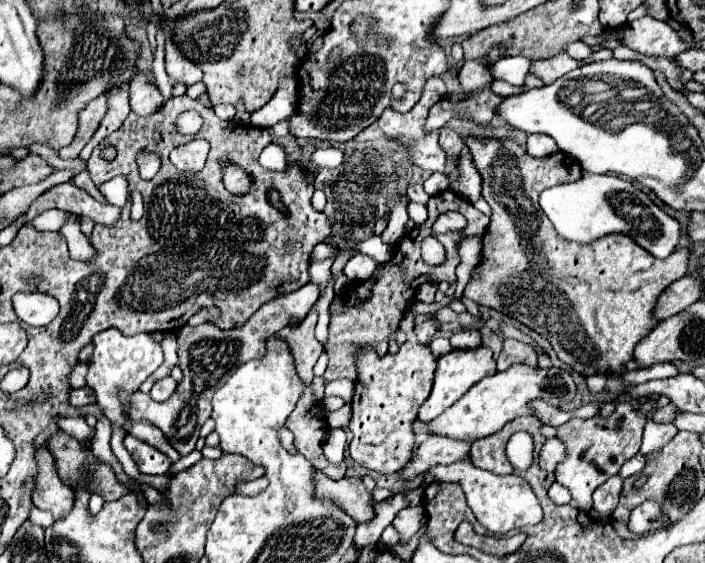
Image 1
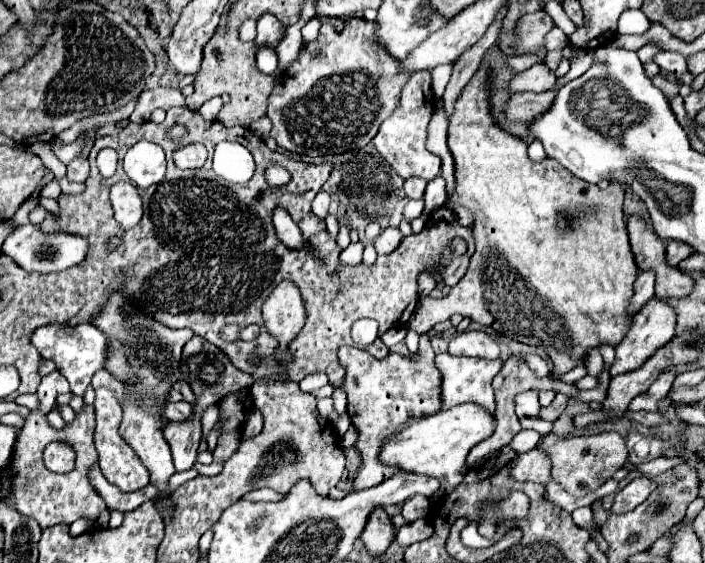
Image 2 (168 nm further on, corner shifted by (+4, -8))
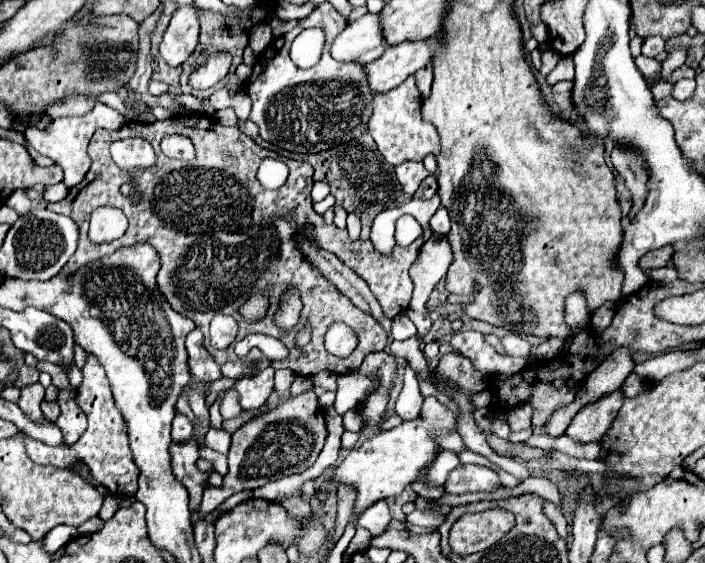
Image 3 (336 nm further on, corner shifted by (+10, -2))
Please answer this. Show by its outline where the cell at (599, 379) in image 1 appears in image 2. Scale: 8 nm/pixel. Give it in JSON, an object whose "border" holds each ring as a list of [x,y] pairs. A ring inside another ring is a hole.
{"border":[[[591,350],[591,352],[587,354],[585,366],[587,366],[587,372],[589,372],[591,376],[597,376],[599,372],[603,372],[603,358],[601,358],[599,350]]]}

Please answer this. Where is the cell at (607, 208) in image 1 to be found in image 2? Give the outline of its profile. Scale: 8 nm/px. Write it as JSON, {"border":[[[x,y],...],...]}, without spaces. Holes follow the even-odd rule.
{"border":[[[641,272],[641,276],[637,276],[635,280],[635,294],[627,306],[627,314],[635,316],[639,314],[639,310],[653,298],[653,284],[655,284],[655,274],[653,272]]]}

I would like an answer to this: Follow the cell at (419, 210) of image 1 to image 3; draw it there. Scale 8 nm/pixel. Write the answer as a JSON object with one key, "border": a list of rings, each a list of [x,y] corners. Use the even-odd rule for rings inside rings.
{"border":[[[405,214],[405,216],[401,216],[399,220],[397,220],[397,232],[395,232],[395,240],[397,240],[397,244],[399,246],[409,246],[413,240],[417,240],[419,236],[421,236],[421,224],[413,218],[413,216],[409,216],[409,214]]]}

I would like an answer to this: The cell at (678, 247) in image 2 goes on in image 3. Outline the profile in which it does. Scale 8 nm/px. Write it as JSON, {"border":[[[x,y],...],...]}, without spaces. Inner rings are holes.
{"border":[[[661,246],[661,248],[657,248],[657,250],[647,252],[647,254],[639,260],[639,266],[641,266],[643,270],[663,268],[663,266],[669,264],[671,256],[673,256],[673,246]]]}

